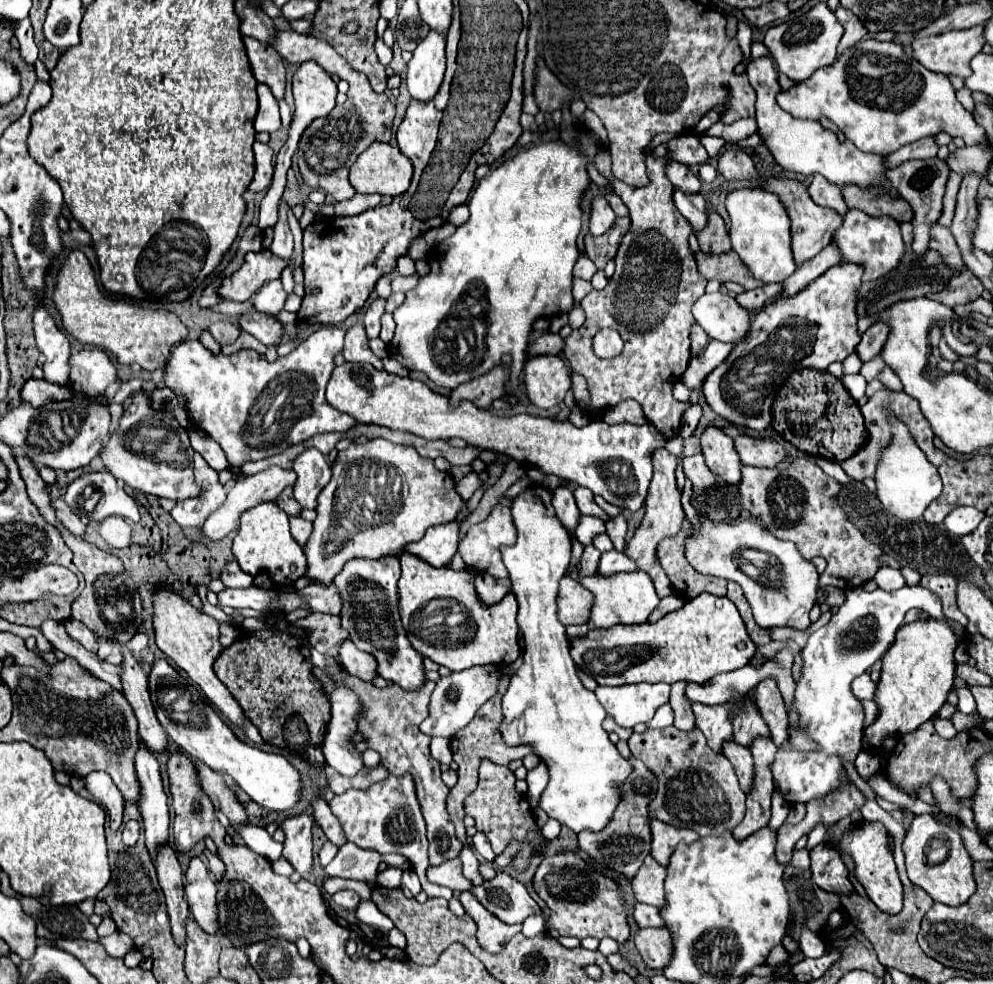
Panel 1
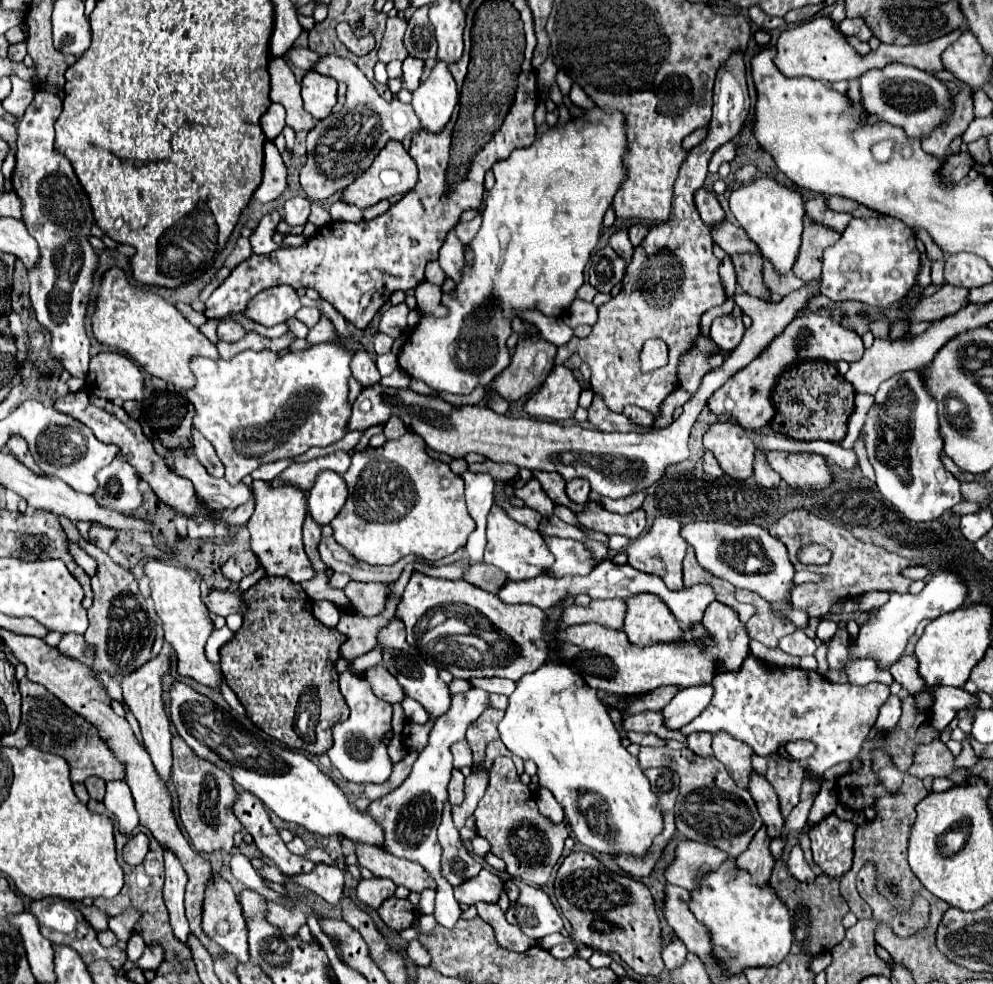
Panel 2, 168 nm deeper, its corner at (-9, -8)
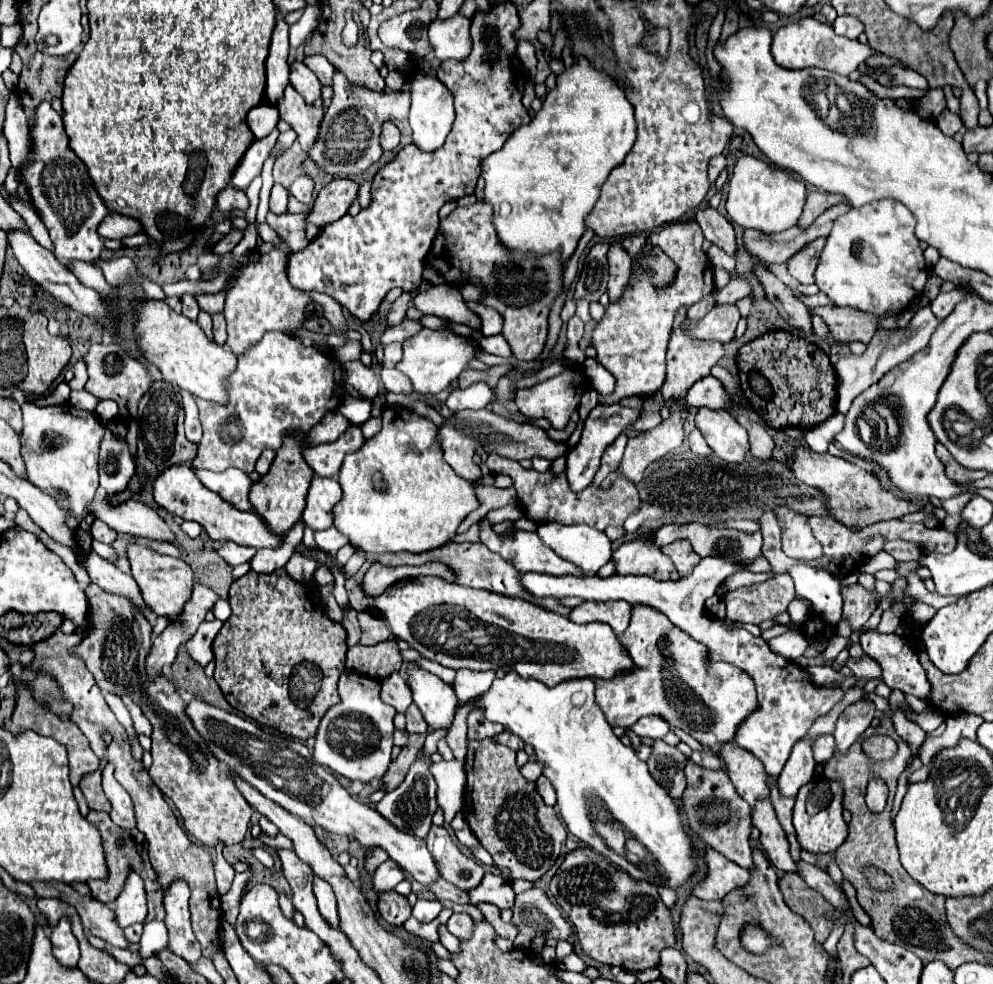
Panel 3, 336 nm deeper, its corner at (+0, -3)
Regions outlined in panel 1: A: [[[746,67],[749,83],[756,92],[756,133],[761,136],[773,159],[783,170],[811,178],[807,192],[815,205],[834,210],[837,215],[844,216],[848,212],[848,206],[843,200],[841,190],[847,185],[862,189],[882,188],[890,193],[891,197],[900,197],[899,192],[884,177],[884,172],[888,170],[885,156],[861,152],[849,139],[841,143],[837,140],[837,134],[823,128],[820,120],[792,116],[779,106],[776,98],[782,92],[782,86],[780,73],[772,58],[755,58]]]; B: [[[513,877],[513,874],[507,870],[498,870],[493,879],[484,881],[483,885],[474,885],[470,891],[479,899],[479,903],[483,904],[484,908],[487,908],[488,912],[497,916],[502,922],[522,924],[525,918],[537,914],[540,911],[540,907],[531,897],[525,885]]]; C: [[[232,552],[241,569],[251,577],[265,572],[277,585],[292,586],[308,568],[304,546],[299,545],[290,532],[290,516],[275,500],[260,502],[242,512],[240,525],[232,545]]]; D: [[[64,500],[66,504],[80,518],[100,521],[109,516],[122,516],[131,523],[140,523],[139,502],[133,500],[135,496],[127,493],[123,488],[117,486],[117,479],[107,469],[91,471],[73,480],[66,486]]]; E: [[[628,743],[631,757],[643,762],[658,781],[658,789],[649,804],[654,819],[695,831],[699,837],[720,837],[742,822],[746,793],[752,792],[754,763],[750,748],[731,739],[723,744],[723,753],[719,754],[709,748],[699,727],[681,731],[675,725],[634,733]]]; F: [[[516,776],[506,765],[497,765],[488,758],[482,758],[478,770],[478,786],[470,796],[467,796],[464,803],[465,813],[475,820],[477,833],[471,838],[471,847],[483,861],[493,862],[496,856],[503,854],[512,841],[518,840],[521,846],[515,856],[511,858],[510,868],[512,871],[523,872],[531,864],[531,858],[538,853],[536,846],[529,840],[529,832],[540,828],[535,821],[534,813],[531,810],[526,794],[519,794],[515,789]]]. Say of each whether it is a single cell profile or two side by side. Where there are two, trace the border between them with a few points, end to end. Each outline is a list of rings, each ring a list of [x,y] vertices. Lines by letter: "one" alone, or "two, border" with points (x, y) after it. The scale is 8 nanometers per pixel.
A: two, border (811, 178), (816, 173), (819, 173), (841, 187)
B: one
C: one
D: one
E: two, border (722, 754), (731, 764), (740, 787), (746, 792)
F: two, border (477, 831), (481, 832), (488, 839), (492, 851), (496, 855)

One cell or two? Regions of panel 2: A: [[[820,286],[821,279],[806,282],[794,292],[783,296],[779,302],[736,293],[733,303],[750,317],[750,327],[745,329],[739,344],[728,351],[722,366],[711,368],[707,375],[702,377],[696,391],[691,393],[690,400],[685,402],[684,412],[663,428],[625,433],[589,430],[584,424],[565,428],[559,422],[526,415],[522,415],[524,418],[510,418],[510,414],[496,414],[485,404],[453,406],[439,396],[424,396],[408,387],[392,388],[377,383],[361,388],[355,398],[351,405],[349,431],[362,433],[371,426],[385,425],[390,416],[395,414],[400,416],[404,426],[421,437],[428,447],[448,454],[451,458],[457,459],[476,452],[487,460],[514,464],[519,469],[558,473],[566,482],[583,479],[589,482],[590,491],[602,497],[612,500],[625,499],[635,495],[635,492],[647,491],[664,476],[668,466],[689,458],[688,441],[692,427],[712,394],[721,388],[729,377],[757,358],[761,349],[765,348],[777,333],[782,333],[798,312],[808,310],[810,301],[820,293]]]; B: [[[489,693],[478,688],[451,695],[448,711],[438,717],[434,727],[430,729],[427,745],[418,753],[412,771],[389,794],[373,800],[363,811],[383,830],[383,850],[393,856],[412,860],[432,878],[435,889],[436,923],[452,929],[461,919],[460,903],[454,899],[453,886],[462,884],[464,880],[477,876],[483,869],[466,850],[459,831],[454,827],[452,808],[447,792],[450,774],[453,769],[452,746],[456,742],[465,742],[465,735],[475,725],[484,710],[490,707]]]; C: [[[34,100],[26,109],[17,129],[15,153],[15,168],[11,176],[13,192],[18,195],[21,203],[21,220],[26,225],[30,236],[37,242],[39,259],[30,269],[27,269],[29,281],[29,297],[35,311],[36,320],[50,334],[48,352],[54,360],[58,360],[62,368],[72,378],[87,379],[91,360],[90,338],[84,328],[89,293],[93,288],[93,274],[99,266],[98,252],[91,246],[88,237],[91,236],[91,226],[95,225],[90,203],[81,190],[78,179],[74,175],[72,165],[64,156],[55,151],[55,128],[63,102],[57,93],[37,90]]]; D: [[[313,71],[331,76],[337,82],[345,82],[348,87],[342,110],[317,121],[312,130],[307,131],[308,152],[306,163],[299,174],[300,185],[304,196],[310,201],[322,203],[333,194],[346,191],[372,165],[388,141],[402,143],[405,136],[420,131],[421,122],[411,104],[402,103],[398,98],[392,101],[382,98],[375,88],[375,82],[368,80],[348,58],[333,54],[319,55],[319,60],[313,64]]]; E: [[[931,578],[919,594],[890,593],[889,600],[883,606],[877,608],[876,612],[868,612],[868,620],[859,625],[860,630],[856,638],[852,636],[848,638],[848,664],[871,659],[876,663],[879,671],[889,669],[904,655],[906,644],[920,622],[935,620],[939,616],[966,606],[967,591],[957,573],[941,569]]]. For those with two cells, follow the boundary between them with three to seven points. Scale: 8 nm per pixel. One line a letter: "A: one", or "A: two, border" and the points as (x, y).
A: one
B: two, border (447, 798), (442, 803), (436, 838), (441, 848), (441, 875), (452, 886)
C: one
D: one
E: one

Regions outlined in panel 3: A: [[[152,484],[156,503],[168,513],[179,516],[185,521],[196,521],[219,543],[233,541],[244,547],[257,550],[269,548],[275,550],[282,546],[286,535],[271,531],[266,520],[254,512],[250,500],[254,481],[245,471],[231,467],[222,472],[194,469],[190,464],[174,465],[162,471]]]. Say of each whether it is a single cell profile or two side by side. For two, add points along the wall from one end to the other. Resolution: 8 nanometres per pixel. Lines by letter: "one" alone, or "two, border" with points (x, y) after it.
A: two, border (194, 469), (194, 473), (209, 489), (214, 490), (236, 508), (253, 512)

